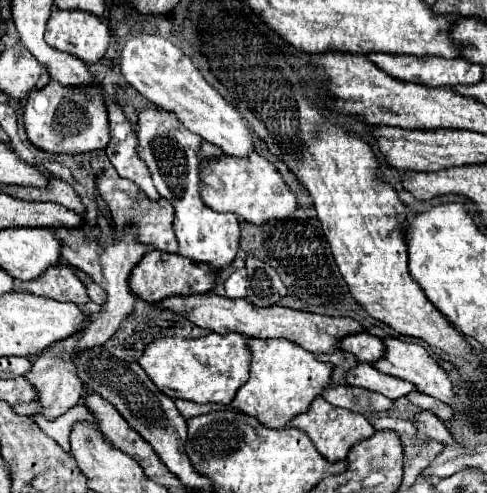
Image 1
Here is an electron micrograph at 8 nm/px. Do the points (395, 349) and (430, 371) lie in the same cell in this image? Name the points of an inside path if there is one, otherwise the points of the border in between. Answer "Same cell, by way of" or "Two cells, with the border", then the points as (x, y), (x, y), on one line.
Same cell, by way of (414, 361)

